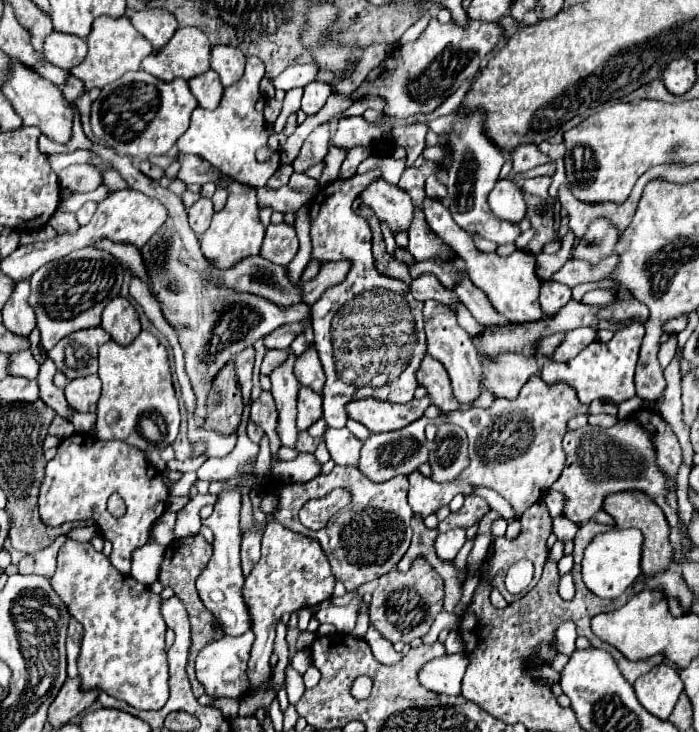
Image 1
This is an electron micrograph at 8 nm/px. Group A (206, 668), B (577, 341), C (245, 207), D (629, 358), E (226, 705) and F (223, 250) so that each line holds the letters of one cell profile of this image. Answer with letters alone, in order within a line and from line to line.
A
B
C F
D
E

